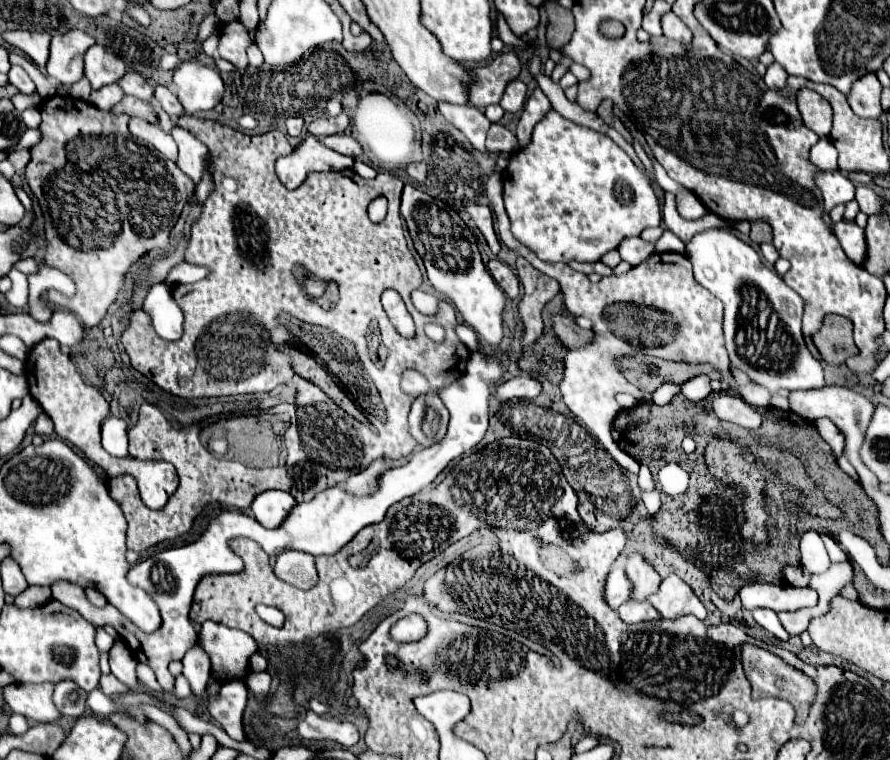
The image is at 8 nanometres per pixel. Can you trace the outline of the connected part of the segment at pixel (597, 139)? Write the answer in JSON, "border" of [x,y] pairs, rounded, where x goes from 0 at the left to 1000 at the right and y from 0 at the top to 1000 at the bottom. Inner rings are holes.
{"border":[[[618,145],[613,150],[613,155],[602,163],[596,189],[573,205],[573,216],[566,224],[564,237],[566,237],[566,268],[569,268],[569,279],[573,284],[573,292],[575,292],[575,308],[589,324],[593,324],[607,342],[613,342],[613,345],[640,345],[640,342],[647,342],[647,345],[672,345],[681,332],[692,329],[694,321],[701,313],[719,311],[724,300],[742,297],[742,268],[739,268],[739,261],[735,255],[735,247],[733,247],[730,237],[721,229],[721,224],[715,221],[715,216],[708,211],[708,205],[688,182],[683,182],[683,179],[679,179],[674,174],[667,174],[663,168],[649,166],[649,163],[631,155],[625,145]]]}

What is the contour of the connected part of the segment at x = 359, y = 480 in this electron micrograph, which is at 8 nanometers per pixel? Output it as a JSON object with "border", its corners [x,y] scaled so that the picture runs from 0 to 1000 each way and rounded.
{"border":[[[422,605],[418,608],[411,618],[407,618],[404,624],[398,624],[391,629],[389,637],[384,637],[393,650],[416,650],[422,642],[422,629],[425,624],[429,624],[431,618],[436,618],[440,613],[438,605]]]}

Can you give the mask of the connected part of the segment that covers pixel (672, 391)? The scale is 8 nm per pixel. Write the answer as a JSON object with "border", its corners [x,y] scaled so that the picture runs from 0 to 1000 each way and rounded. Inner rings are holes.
{"border":[[[744,505],[735,518],[733,518],[733,529],[735,532],[751,532],[760,518],[764,518],[764,508],[762,505]]]}

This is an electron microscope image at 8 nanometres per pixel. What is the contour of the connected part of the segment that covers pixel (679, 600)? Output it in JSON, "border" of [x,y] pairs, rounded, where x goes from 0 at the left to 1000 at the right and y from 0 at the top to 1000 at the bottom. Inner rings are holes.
{"border":[[[753,755],[744,763],[742,776],[728,787],[733,797],[742,805],[744,813],[762,813],[769,808],[780,808],[787,816],[793,816],[793,800],[778,779],[778,774],[764,763],[760,755]]]}

